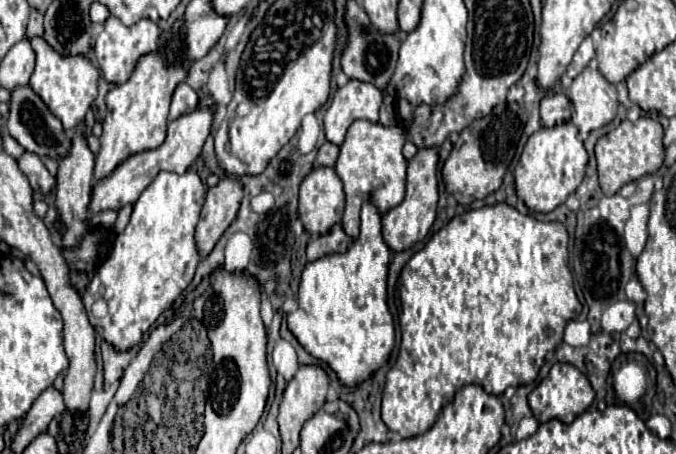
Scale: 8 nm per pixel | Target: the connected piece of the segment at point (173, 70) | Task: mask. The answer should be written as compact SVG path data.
M153 51L139 59L131 79L123 85L111 89L105 97L107 101L107 117L103 121L101 149L95 155L95 181L101 181L125 161L133 153L143 153L149 149L157 149L163 145L167 133L167 113L169 101L175 87L185 79L185 67L175 63L173 67L165 67L161 59L161 51Z

